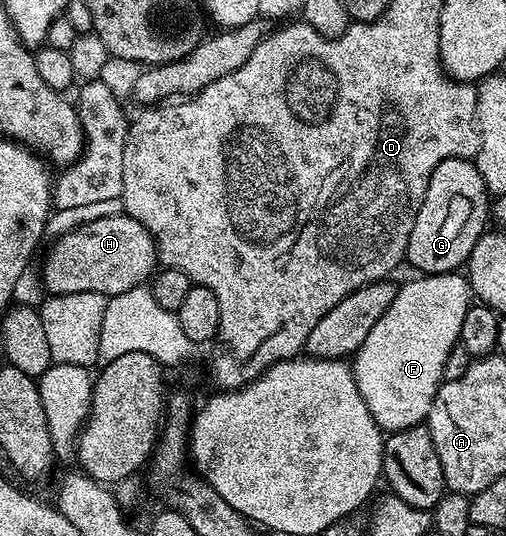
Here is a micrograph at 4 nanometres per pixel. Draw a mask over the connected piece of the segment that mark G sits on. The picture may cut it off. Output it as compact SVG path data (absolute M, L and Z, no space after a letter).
M455 157L438 163L438 167L434 167L430 175L430 183L426 187L422 207L418 207L418 215L414 219L414 231L410 231L407 264L412 264L416 271L424 275L457 272L467 262L470 251L474 251L474 243L478 243L478 239L486 232L487 225L484 224L487 221L490 221L490 194L475 160Z

